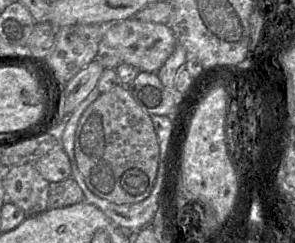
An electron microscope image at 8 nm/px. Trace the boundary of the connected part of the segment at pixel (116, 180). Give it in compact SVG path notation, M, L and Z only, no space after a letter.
M118 85L100 96L83 112L75 132L75 159L88 189L109 202L135 204L146 199L154 186L158 171L159 144L151 120L125 85Z

